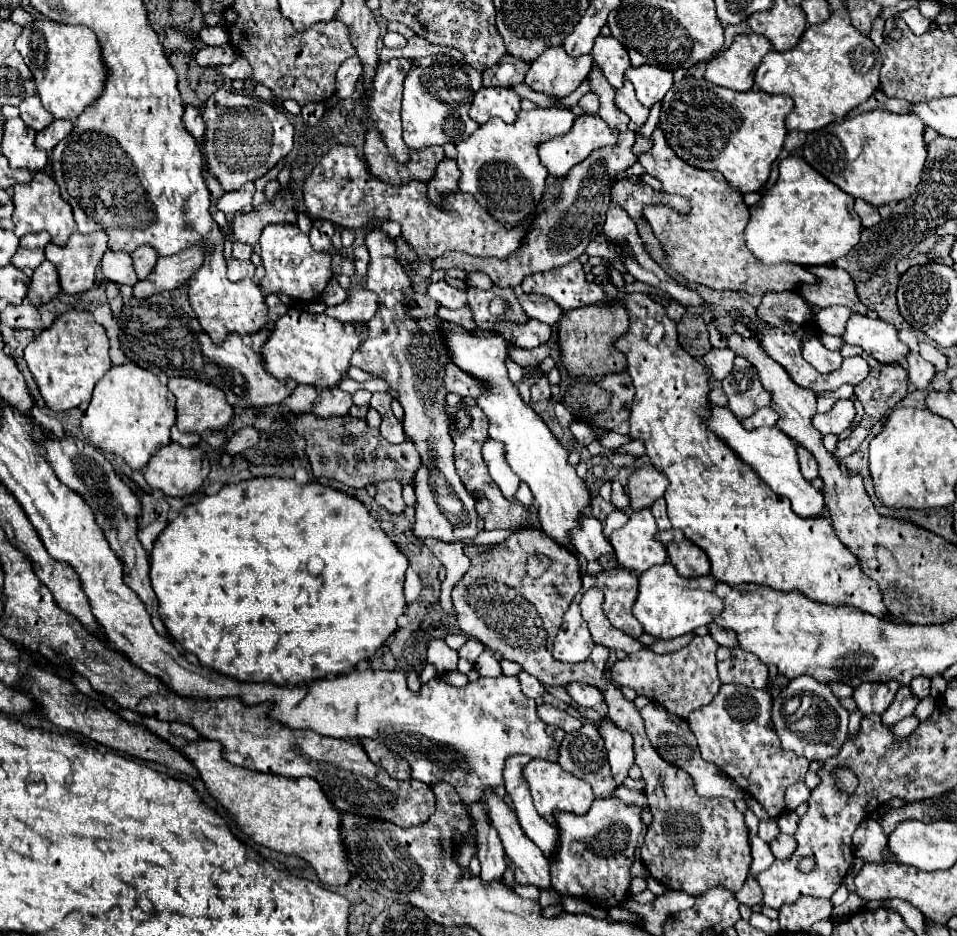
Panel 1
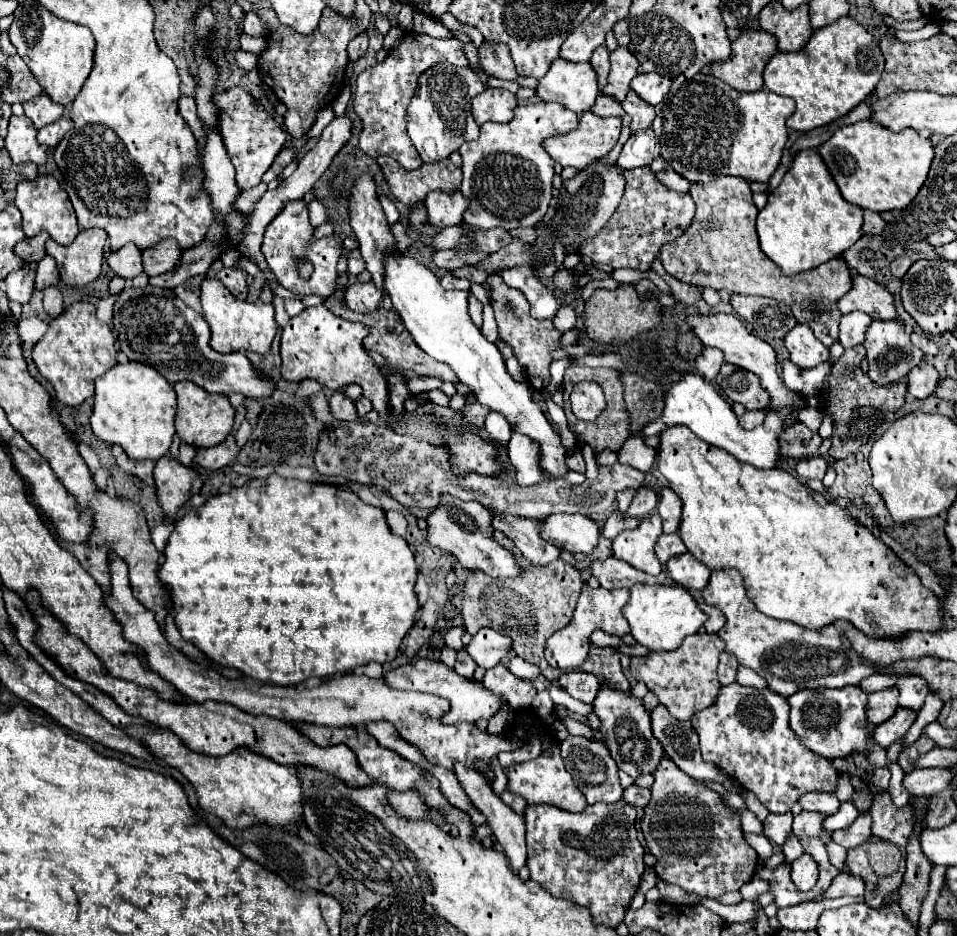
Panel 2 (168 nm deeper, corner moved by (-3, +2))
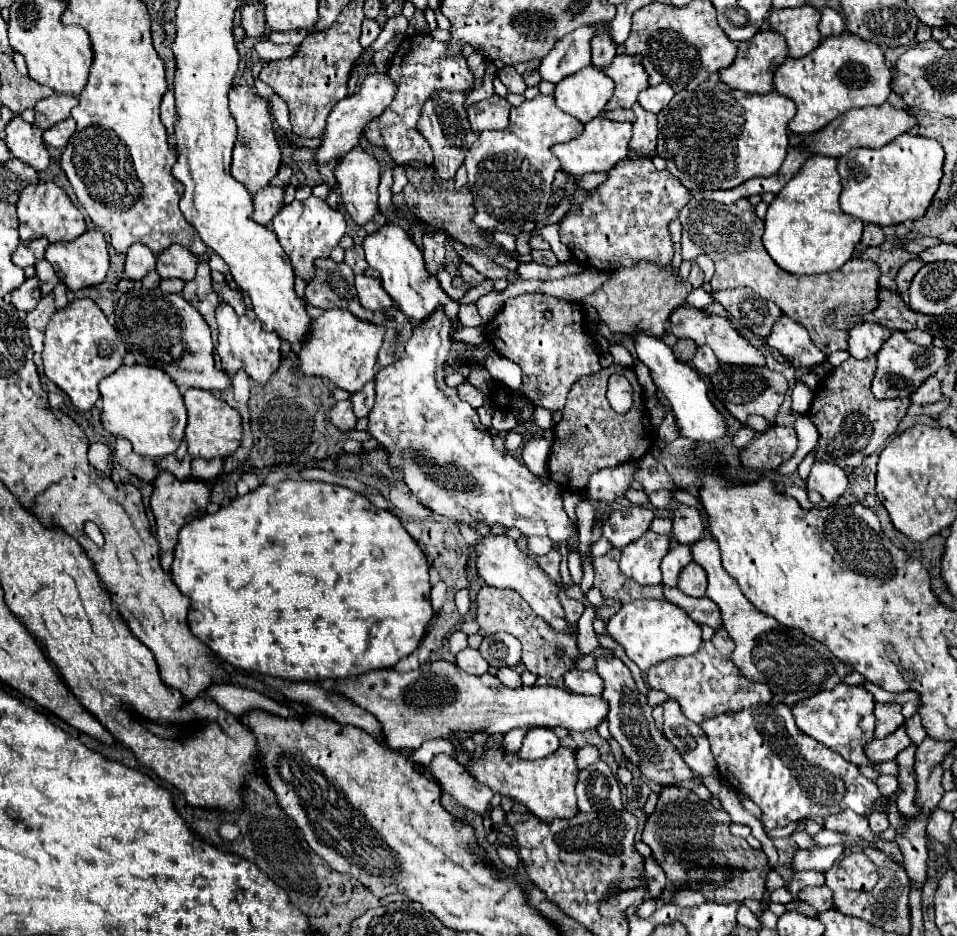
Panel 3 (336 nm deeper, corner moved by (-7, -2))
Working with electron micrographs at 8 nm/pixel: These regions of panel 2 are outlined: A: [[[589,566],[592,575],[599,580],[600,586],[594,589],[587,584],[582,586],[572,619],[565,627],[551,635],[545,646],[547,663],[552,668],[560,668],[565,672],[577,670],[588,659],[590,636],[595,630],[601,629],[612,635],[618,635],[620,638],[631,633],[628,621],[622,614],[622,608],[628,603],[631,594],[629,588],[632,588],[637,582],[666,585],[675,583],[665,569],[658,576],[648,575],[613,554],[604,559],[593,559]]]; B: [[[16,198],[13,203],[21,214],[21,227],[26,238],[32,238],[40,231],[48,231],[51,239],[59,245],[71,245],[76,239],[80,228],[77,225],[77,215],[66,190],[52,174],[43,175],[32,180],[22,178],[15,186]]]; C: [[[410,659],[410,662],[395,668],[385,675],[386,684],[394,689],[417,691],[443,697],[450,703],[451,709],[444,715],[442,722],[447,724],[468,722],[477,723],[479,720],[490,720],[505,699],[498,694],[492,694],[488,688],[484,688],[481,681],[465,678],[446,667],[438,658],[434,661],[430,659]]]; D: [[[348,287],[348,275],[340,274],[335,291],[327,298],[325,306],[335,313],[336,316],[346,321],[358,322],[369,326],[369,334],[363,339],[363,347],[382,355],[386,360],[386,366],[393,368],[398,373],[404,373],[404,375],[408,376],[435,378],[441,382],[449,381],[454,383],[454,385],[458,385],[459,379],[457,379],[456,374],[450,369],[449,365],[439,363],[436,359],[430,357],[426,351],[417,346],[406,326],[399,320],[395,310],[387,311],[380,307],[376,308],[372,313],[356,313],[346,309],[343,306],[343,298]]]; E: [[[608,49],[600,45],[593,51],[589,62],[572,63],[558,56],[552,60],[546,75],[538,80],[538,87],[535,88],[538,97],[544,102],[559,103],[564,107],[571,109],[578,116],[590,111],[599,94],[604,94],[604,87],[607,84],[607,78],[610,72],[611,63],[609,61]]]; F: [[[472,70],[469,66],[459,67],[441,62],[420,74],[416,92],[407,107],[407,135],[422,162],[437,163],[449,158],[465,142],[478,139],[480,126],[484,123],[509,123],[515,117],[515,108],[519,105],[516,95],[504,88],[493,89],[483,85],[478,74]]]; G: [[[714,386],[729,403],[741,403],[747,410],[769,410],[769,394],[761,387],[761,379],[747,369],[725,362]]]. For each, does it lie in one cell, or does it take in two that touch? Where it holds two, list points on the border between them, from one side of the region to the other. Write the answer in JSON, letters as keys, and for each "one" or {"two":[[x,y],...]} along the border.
{"A":{"two":[[600,586],[606,588],[628,588]]},"B":"one","C":"one","D":"one","E":{"two":[[590,62],[596,74],[599,93]]},"F":{"two":[[485,86],[471,101],[471,115],[479,126]]},"G":"one"}

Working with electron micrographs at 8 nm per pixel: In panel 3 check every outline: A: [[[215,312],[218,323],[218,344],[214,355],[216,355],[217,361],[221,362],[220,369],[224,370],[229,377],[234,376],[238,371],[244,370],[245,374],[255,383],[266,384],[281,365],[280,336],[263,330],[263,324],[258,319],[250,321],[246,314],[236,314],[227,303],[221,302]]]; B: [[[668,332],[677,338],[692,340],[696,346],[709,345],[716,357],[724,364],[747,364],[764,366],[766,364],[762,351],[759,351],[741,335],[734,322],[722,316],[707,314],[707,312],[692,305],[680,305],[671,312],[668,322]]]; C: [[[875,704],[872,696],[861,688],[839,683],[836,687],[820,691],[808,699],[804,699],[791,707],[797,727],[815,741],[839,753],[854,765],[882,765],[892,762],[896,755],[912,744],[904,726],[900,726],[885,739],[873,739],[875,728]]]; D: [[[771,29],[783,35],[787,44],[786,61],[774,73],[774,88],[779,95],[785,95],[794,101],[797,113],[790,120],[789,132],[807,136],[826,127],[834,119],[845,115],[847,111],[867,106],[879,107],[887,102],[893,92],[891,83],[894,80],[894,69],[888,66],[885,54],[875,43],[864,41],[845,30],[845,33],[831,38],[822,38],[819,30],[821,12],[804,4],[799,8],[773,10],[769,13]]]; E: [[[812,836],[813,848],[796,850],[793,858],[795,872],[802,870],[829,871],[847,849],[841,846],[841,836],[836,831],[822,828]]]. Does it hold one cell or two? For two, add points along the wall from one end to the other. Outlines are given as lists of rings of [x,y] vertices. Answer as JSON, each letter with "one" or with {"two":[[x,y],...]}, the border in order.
{"A":"one","B":"one","C":{"two":[[873,739],[868,740],[863,745],[862,750],[864,756],[872,764]]},"D":{"two":[[823,38],[808,54],[798,57],[789,56]]},"E":{"two":[[840,845],[832,844],[813,848]]}}

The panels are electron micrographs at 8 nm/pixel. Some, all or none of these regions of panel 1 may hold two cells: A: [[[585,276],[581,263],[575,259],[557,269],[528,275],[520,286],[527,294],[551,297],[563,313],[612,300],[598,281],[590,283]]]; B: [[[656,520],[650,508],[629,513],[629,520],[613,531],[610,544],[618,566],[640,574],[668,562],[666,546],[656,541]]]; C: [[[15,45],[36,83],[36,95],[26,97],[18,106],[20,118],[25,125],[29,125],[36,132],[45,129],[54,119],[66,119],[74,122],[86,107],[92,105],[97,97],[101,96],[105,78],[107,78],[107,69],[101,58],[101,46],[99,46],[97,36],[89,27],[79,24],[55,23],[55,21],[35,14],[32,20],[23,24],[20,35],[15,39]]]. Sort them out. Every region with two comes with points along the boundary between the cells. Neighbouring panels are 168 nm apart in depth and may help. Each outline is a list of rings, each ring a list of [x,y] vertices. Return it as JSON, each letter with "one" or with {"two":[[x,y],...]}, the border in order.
{"A":"one","B":"one","C":{"two":[[36,93],[42,106],[54,118]]}}

